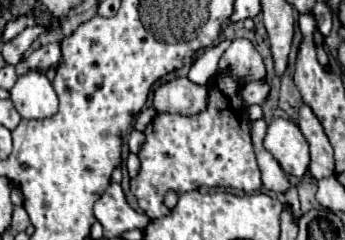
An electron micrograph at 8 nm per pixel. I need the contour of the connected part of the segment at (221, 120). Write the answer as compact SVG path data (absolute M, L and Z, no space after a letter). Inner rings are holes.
M218 72L208 82L208 106L204 112L192 116L156 114L146 126L146 140L138 152L142 168L138 176L130 180L130 190L150 220L170 212L164 206L164 196L170 190L184 194L200 186L220 186L252 194L262 188L260 170L252 150L250 118L240 98L240 90L242 78L232 72Z

